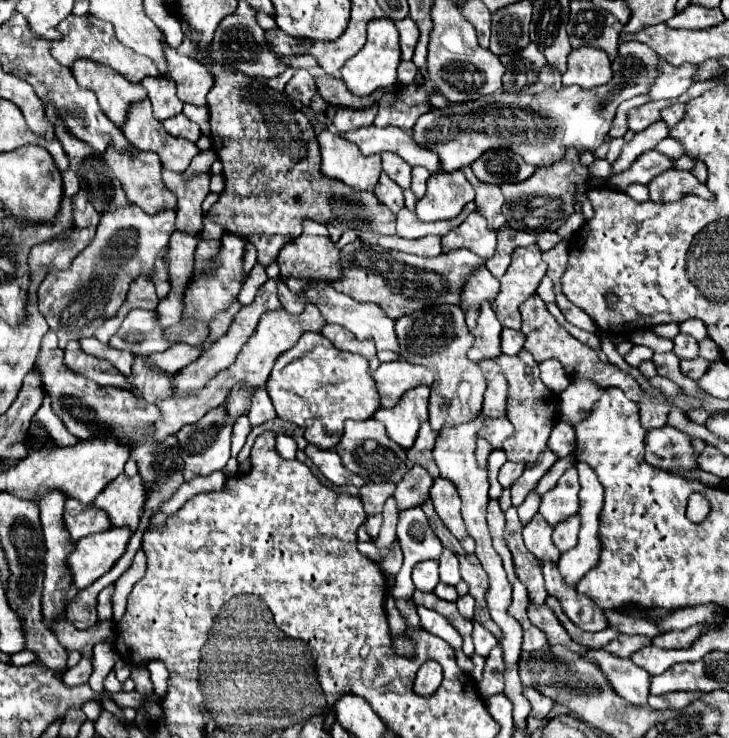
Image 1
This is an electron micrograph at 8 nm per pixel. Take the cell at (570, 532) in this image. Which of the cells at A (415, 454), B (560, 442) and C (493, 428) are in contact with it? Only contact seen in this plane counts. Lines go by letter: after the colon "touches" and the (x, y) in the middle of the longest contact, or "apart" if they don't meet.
A: apart
B: apart
C: apart

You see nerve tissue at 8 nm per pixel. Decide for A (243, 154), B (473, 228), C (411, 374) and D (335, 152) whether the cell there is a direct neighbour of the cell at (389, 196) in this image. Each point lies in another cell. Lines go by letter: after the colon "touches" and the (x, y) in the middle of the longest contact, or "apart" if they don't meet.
A: touches (382, 203)
B: apart
C: apart
D: touches (377, 182)

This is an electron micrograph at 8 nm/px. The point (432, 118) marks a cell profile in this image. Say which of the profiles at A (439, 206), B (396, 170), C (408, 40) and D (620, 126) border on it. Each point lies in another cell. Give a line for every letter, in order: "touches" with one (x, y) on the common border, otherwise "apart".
A: touches (450, 172)
B: apart
C: apart
D: touches (619, 106)

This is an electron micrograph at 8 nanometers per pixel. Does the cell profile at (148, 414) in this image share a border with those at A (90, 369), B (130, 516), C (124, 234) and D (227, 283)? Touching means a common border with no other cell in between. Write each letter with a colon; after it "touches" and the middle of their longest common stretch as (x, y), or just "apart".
A: touches (89, 378)
B: touches (145, 491)
C: touches (57, 339)
D: apart

